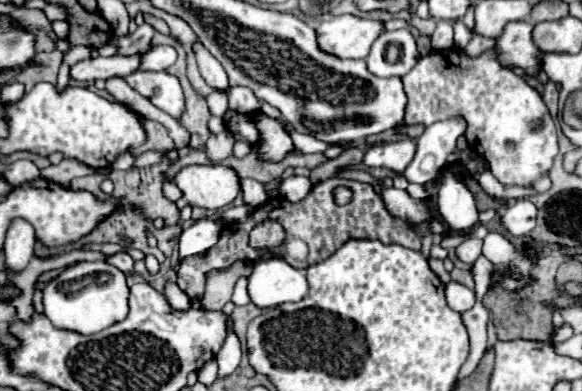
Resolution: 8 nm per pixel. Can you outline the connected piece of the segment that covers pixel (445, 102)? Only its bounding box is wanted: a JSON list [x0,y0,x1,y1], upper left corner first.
[402,48,558,186]

